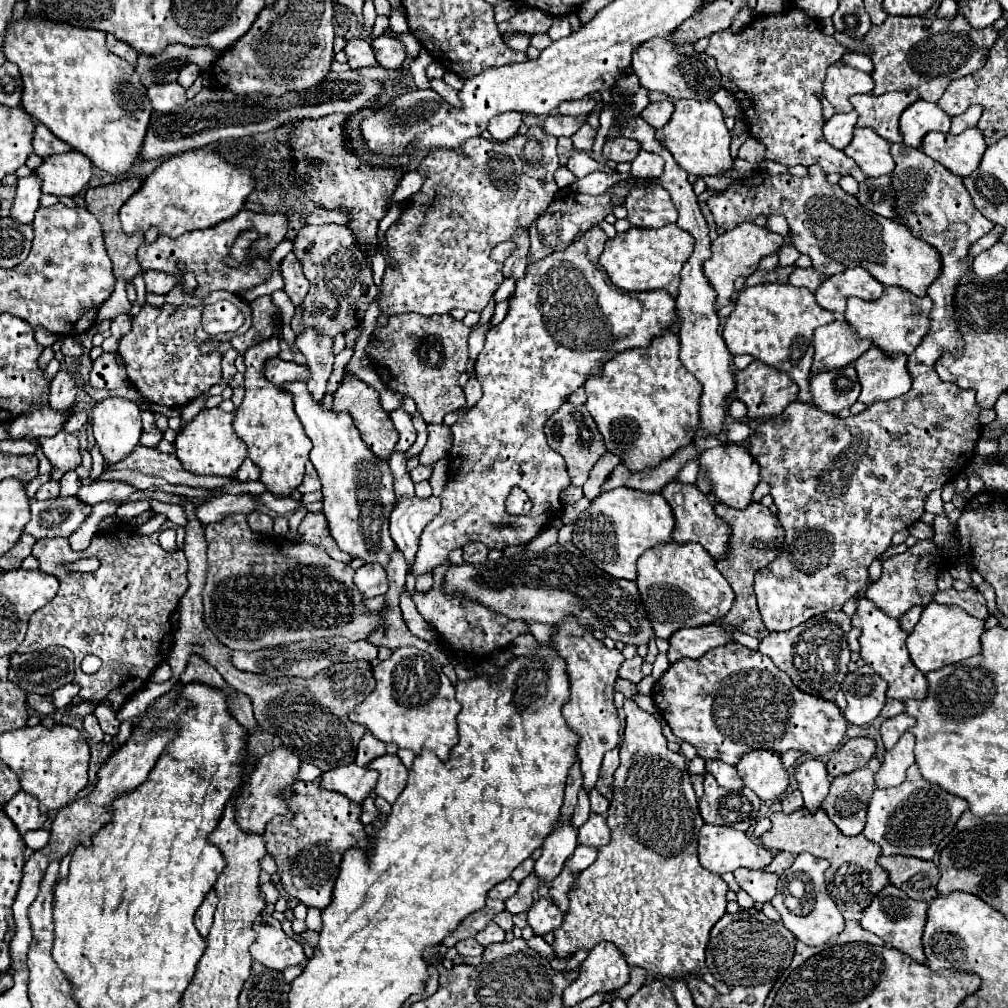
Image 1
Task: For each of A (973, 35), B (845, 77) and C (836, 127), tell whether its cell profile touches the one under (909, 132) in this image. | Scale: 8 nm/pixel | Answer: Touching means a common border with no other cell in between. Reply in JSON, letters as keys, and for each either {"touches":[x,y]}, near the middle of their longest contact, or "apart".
{"A":{"touches":[928,100]},"B":"apart","C":"apart"}

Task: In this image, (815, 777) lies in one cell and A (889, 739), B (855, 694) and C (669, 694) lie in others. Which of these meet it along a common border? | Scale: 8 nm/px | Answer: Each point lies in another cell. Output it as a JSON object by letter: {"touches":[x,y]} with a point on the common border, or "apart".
{"A":"apart","B":"apart","C":{"touches":[816,757]}}

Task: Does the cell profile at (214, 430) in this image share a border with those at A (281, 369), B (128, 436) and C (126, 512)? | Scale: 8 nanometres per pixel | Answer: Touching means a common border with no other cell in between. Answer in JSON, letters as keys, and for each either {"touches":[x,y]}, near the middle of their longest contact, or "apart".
{"A":"apart","B":"apart","C":"apart"}

